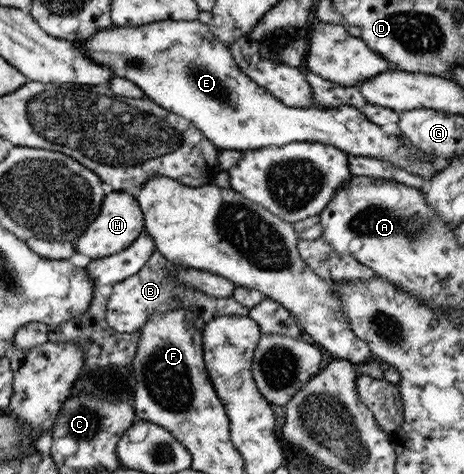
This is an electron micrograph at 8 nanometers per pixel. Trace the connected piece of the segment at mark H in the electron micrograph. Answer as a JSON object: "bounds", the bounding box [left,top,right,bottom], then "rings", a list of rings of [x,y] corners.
{"bounds":[74,191,142,260],"rings":[[[111,191],[104,195],[96,218],[74,239],[74,248],[78,254],[86,256],[89,260],[98,260],[124,250],[142,230],[142,212],[133,195],[126,191]]]}

